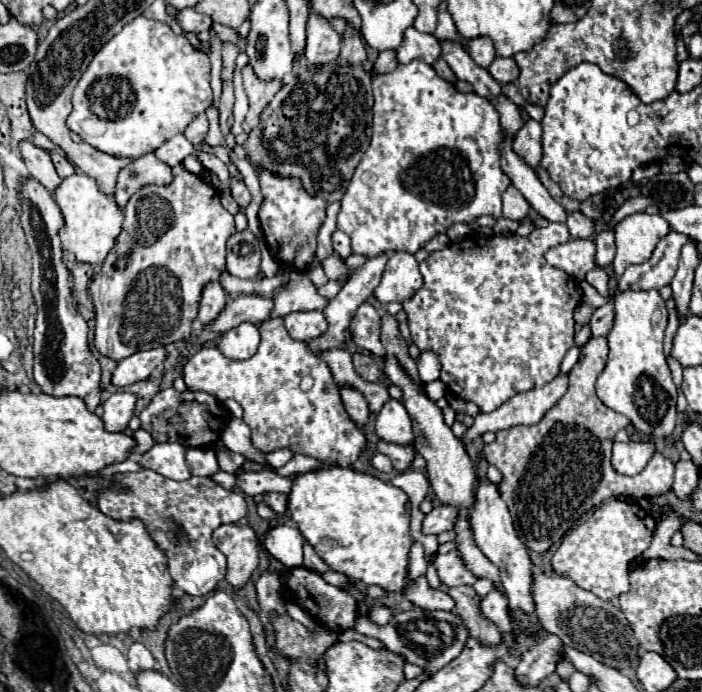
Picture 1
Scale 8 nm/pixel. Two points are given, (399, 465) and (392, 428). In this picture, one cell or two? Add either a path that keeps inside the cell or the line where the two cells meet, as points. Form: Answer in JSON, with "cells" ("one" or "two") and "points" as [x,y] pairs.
{"cells":"two","points":[[379,440],[395,443],[396,445],[401,446],[414,446]]}

